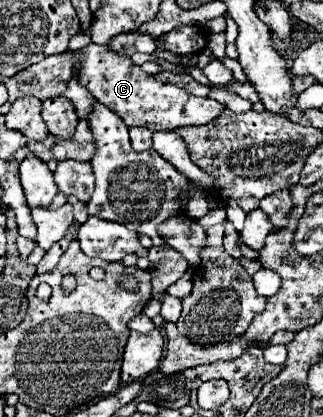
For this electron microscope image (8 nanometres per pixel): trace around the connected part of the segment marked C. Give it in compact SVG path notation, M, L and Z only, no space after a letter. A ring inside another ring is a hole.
M88 44L80 52L74 52L74 56L82 56L82 64L78 68L80 84L86 86L106 108L116 112L128 128L144 126L152 132L166 132L180 126L202 126L216 120L220 112L226 110L226 106L216 100L198 98L188 94L180 86L154 80L150 74L142 72L142 68L136 66L128 56L120 56L108 46Z

